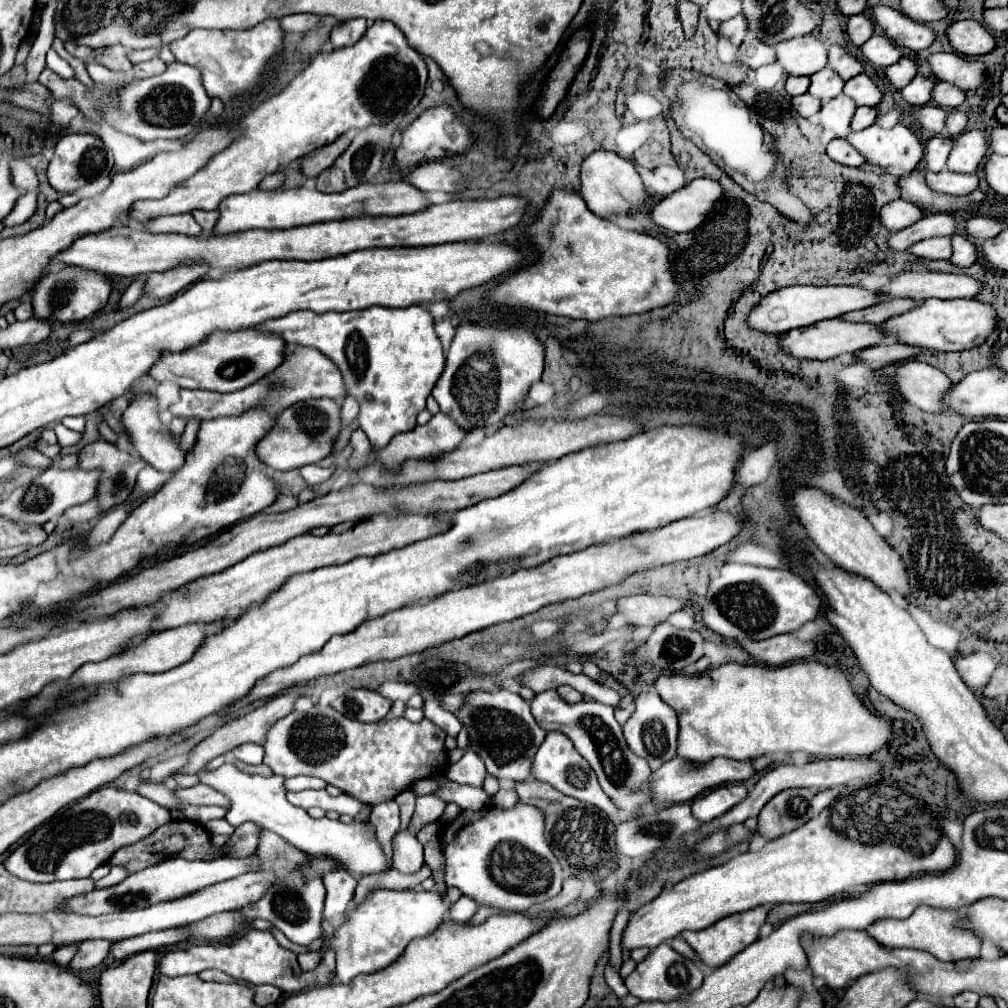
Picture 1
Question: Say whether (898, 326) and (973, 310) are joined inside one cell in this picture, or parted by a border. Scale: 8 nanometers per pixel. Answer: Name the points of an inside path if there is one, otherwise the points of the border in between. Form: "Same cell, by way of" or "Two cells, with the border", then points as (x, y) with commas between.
Same cell, by way of (935, 323)

